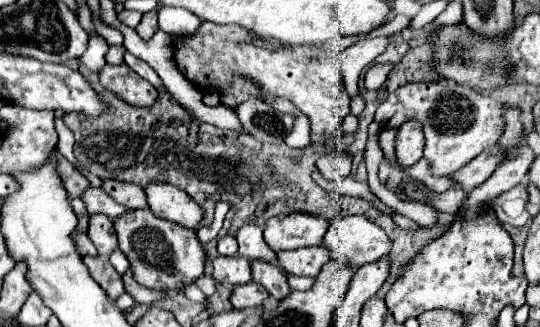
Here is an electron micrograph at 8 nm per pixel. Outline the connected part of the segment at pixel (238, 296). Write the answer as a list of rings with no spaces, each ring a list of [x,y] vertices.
[[[246,283],[238,285],[230,297],[230,303],[234,309],[250,309],[250,307],[262,307],[262,303],[268,299],[268,291],[258,283]]]

